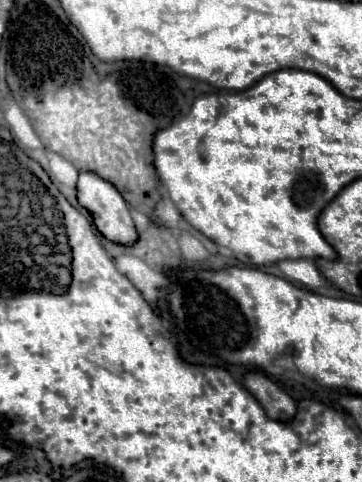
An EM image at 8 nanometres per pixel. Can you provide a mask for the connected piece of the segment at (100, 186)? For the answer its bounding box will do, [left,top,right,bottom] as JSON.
[76,173,138,245]

